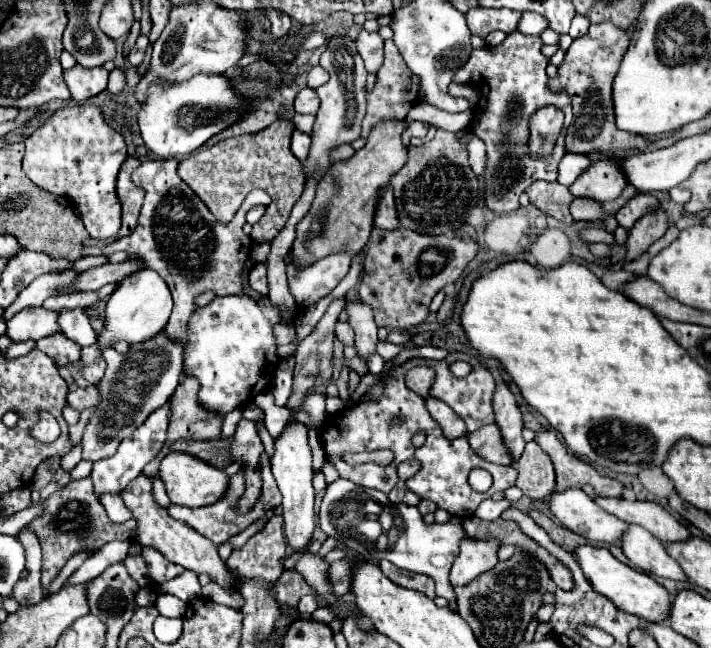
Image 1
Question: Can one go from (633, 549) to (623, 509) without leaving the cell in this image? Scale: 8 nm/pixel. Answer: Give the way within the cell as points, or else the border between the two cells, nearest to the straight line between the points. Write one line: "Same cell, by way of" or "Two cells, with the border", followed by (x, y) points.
Two cells, with the border (627, 523), (637, 524), (645, 528), (652, 536), (665, 543)

